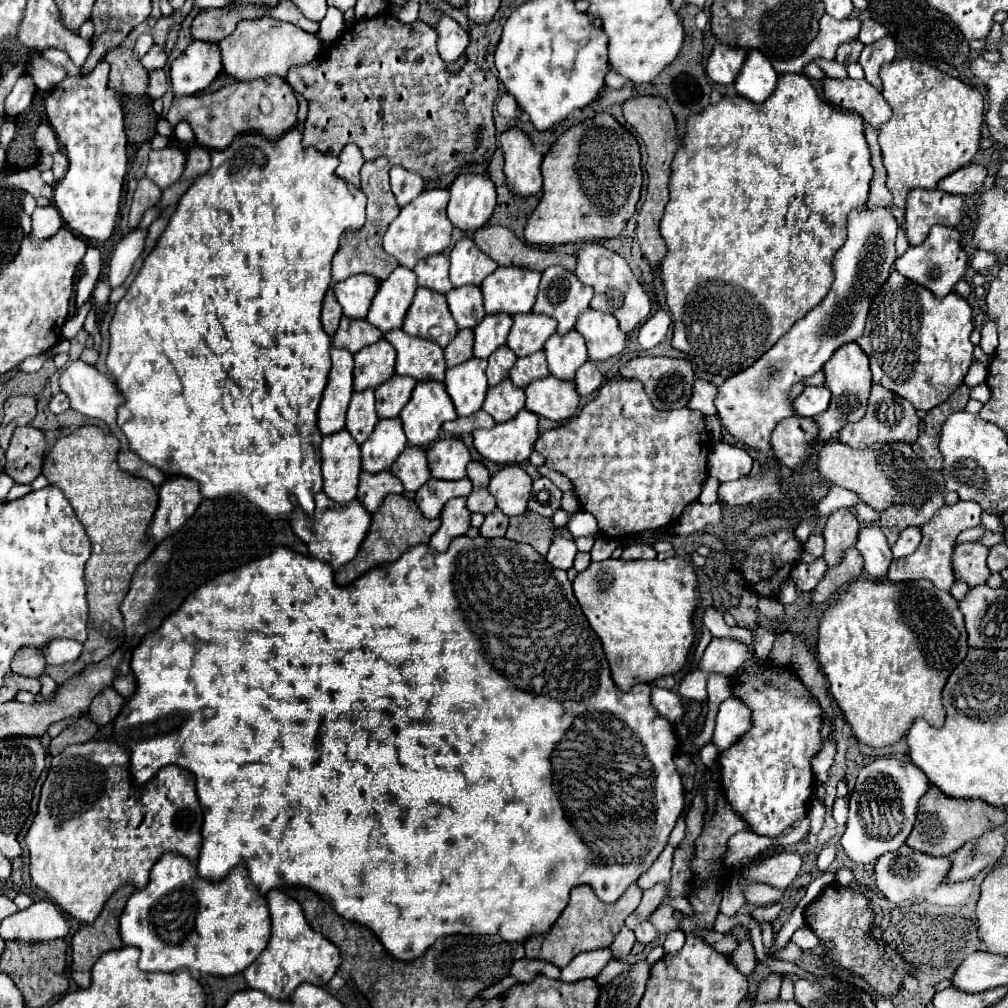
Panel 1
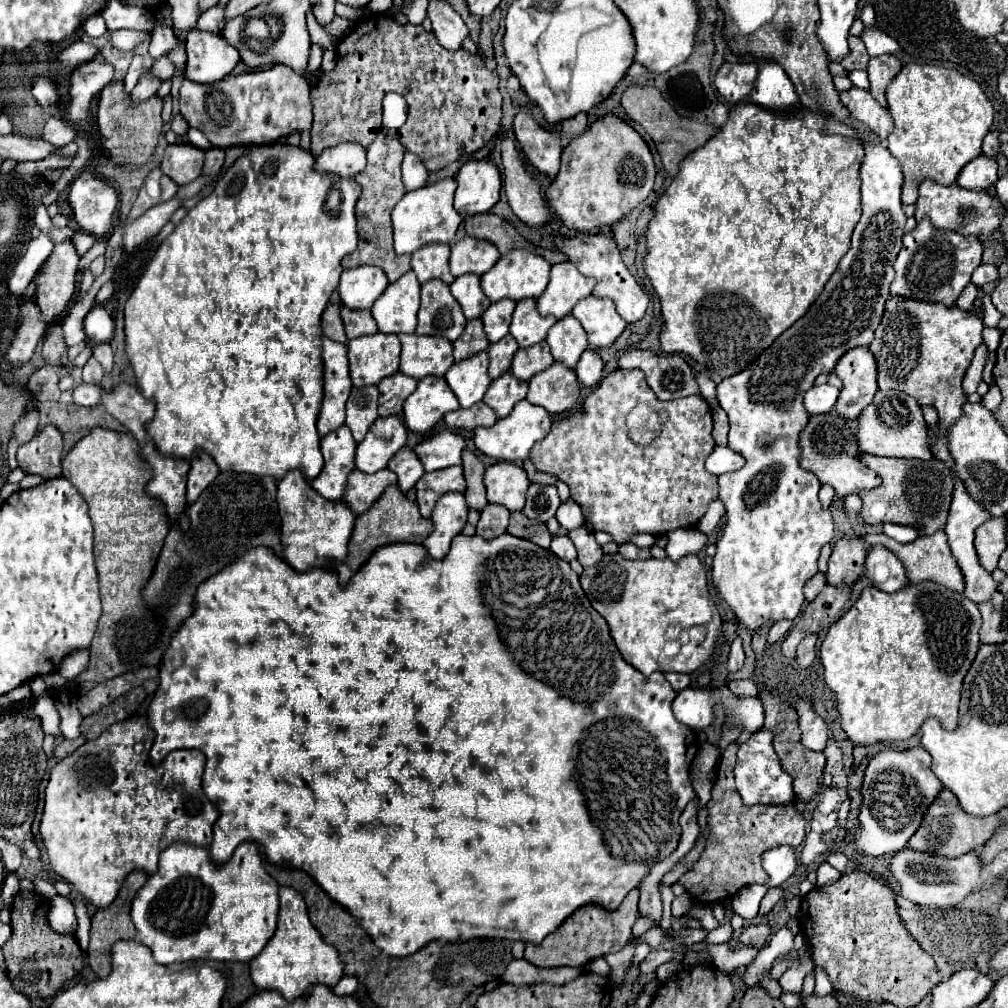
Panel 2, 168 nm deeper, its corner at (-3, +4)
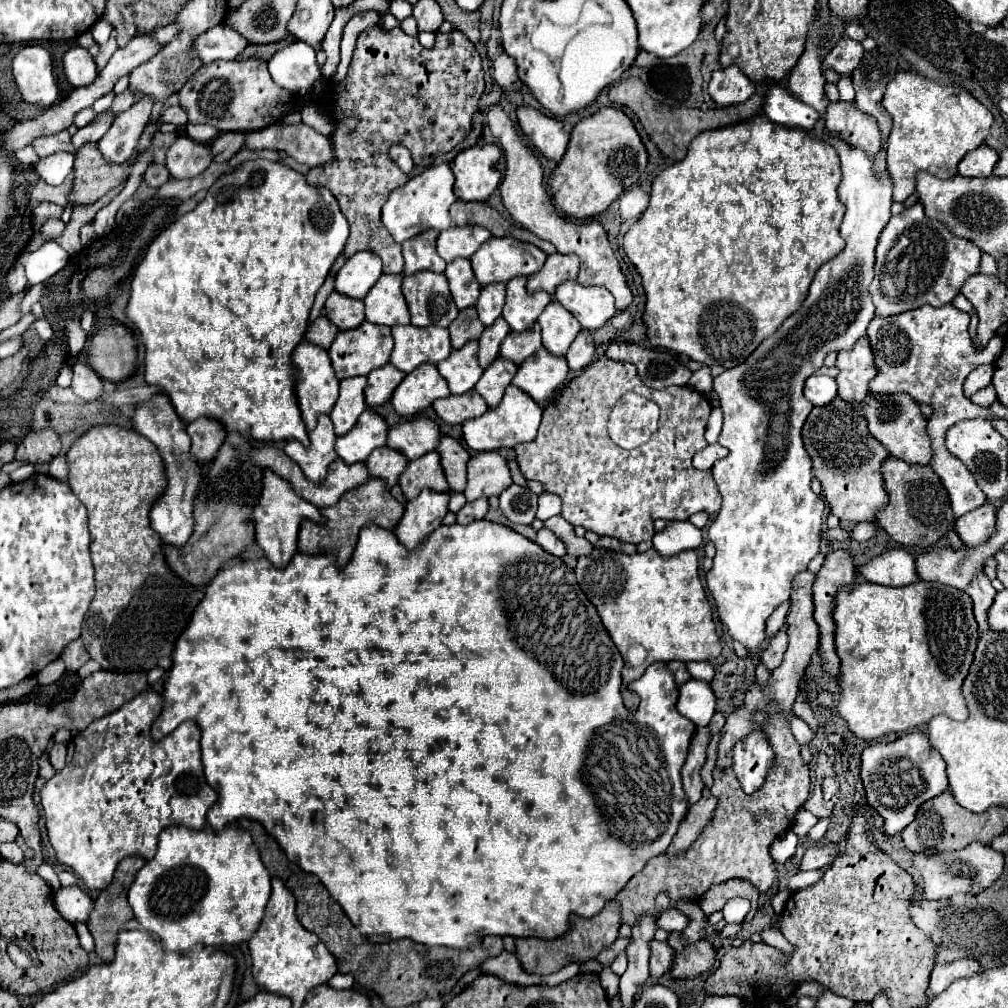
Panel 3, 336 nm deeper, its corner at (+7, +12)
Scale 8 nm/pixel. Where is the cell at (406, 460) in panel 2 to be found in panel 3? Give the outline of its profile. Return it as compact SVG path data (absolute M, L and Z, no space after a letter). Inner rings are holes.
M382 446L376 448L368 458L366 458L366 470L372 478L382 478L386 482L388 488L392 488L398 482L398 476L402 474L402 470L406 468L408 458L402 458L402 454L398 454L396 450Z

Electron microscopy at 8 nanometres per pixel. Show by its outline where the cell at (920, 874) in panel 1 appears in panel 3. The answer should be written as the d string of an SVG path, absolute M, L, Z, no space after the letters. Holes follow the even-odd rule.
M972 842L970 846L956 850L956 852L942 852L934 856L916 854L914 866L924 876L924 896L928 900L946 900L954 894L966 894L966 892L982 892L990 888L1002 874L1004 868L1004 856L990 846L982 846L980 842Z

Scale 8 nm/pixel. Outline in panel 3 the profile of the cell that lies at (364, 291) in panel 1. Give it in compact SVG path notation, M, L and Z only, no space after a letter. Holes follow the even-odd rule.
M366 250L350 256L336 274L336 292L350 298L364 298L382 274L378 254Z

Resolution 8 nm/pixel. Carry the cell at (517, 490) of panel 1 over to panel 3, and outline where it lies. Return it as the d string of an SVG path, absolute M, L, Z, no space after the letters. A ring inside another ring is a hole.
M478 452L466 464L468 482L464 496L468 502L480 496L500 496L508 486L512 486L510 470L498 452Z

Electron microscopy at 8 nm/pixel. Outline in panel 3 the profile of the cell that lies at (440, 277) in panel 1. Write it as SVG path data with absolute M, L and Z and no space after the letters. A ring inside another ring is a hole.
M426 230L402 244L402 254L404 254L404 274L416 274L422 270L432 270L432 272L444 272L446 262L438 256L436 252L436 238L438 230Z

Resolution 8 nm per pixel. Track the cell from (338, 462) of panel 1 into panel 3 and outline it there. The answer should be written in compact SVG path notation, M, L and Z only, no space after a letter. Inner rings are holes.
M326 414L318 416L318 426L308 434L310 444L308 448L302 446L298 440L290 440L284 448L284 454L300 466L304 476L312 482L322 482L326 476L328 464L336 458L336 434L332 430L332 422Z

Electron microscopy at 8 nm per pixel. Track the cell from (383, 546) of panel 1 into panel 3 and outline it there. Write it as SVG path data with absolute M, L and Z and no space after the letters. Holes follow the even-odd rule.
M368 478L368 482L364 482L362 486L358 486L354 490L344 492L334 506L322 508L320 512L326 518L324 526L320 526L312 520L302 520L300 536L298 536L298 550L304 554L330 554L332 552L332 554L336 554L338 564L344 566L356 548L360 528L364 524L372 522L386 530L394 530L394 526L398 524L398 520L404 514L404 506L392 498L392 494L388 492L388 488L384 486L382 480Z

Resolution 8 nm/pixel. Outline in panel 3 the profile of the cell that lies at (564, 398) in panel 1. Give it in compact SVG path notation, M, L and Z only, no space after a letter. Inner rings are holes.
M540 348L538 354L526 358L518 366L512 384L530 394L538 404L544 404L566 382L566 376L568 376L566 358L554 356L546 348Z

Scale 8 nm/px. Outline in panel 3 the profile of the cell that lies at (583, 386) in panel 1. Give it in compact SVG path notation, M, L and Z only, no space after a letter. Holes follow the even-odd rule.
M580 330L576 340L572 342L570 350L566 352L566 360L570 370L584 370L594 358L594 342L586 330Z

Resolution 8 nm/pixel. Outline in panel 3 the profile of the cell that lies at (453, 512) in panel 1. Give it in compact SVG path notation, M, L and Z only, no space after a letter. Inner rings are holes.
M424 488L418 498L408 500L394 534L406 548L416 548L432 530L442 524L446 512L448 494L434 494L430 488Z

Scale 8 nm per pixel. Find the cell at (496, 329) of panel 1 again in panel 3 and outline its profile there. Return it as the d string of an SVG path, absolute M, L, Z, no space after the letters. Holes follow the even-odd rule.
M502 284L482 288L480 298L476 302L476 310L478 310L478 318L484 326L490 326L502 314L504 294L506 294L506 286L502 286Z

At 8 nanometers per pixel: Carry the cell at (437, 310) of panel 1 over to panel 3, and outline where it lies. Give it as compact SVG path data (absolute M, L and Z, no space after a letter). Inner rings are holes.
M416 272L412 276L404 276L402 292L414 326L446 328L458 314L444 274Z

